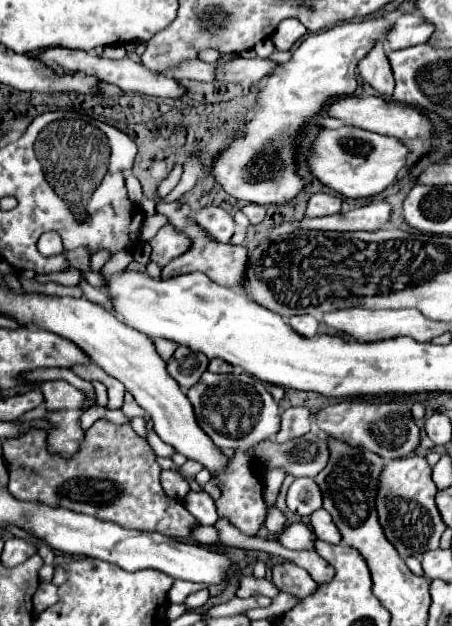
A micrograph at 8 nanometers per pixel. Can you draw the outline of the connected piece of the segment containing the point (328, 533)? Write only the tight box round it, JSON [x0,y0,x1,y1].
[311,508,341,544]

